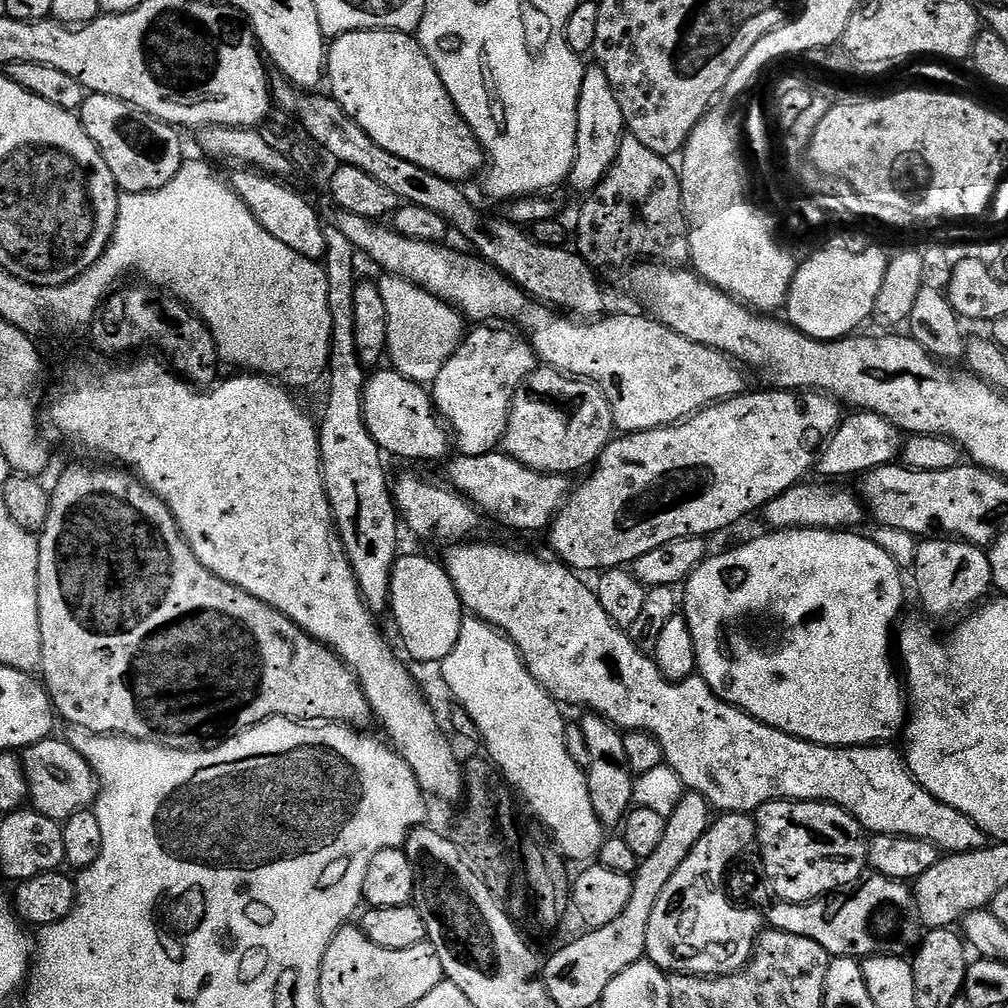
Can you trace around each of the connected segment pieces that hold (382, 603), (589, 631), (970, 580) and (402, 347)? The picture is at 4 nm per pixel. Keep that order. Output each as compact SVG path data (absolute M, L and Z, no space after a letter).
M335 226L325 227L324 230L324 259L322 267L326 278L328 279L328 309L330 310L330 318L332 319L332 345L330 346L330 354L328 355L328 367L326 369L326 381L328 380L328 401L324 404L324 417L319 417L318 431L320 434L320 469L324 475L324 489L328 495L328 501L332 507L332 517L336 519L336 529L340 532L340 541L344 543L346 554L350 558L350 566L354 570L354 578L360 587L362 598L366 602L366 606L373 614L387 613L389 611L392 599L390 598L390 578L392 577L392 568L396 565L400 548L400 528L402 532L402 524L398 519L396 510L396 502L392 498L392 490L390 487L390 476L384 473L385 453L378 446L378 442L374 442L374 438L370 434L370 430L366 430L366 422L364 421L364 381L366 379L366 370L360 361L358 354L358 342L354 342L354 290L358 283L358 275L356 276L356 260L358 261L358 253L355 246L350 242L350 238L346 238L346 234L342 234L342 230L338 230Z
M480 540L474 541L473 544L464 543L468 542L456 542L448 546L453 546L453 548L445 550L444 556L442 555L442 563L450 582L454 582L454 590L458 590L458 598L464 604L465 609L475 619L485 620L486 623L499 628L515 644L518 654L524 659L526 670L530 670L530 674L538 682L538 686L545 688L553 700L564 706L573 704L576 708L584 708L580 710L587 710L589 713L606 718L615 728L624 732L650 733L662 746L664 764L680 775L687 791L702 794L717 813L746 812L752 814L757 808L761 808L771 800L822 800L826 804L836 804L839 808L846 809L863 828L878 836L913 836L919 840L930 842L944 854L973 852L985 847L986 837L982 829L974 822L970 822L970 818L966 818L966 814L958 814L958 810L954 810L954 806L946 806L946 802L938 802L938 798L934 798L934 794L930 794L913 778L912 772L908 768L907 759L901 753L899 756L892 746L861 744L854 748L832 748L828 744L811 744L809 740L799 740L797 736L791 736L782 730L771 728L768 724L761 724L744 709L727 704L718 694L714 694L714 690L710 690L708 683L699 674L694 674L685 680L667 680L662 674L662 670L658 670L655 659L649 653L638 650L632 639L629 638L627 631L619 628L610 618L610 614L606 614L606 610L602 610L602 602L598 602L593 585L591 583L583 584L580 581L583 579L573 569L559 562L547 564L546 561L539 560L538 557L531 556L528 552L519 552L518 549L507 548L504 544L483 544Z
M924 538L916 546L916 592L924 608L936 620L963 617L993 591L987 551L979 544L955 538Z
M384 274L379 277L378 283L382 302L386 302L388 315L386 356L391 367L414 382L425 386L431 385L432 381L438 378L438 370L446 366L446 362L465 335L465 321L461 313L445 300L432 296L424 288L403 280L401 276Z

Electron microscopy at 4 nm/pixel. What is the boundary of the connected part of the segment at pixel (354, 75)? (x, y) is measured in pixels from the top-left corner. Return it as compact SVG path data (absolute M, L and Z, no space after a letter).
M369 30L335 37L326 52L326 84L332 87L332 99L358 122L358 126L362 126L362 130L366 130L366 134L370 134L370 138L374 138L374 142L378 142L378 146L382 146L382 150L390 150L390 154L398 154L398 158L406 158L406 162L414 162L414 166L422 166L422 170L430 170L430 174L457 182L465 182L485 167L486 153L478 138L462 114L458 114L446 86L442 86L434 62L430 62L424 53L419 39L409 33Z

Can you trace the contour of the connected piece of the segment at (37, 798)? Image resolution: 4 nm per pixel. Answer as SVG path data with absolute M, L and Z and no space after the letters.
M49 738L39 740L23 749L24 773L28 779L28 794L31 807L46 814L46 818L69 820L74 814L91 809L98 795L96 774L82 754L71 743Z

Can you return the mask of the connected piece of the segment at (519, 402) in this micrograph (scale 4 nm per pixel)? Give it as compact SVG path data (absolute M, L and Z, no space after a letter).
M538 366L521 382L520 389L516 391L516 397L512 400L512 409L508 411L508 429L502 441L502 448L518 462L539 472L573 474L572 472L583 473L591 469L612 439L614 425L610 402L606 402L597 384L590 380L581 380L578 376L570 376L566 372L559 372L557 368Z

